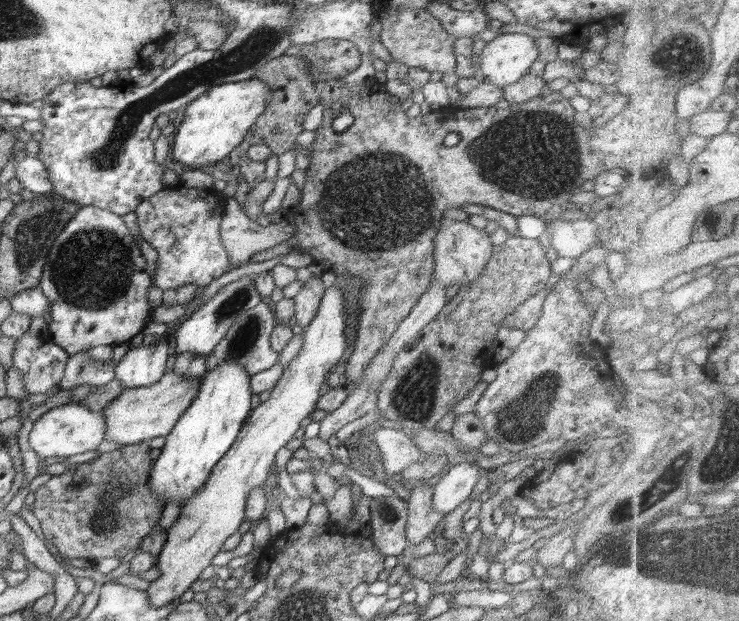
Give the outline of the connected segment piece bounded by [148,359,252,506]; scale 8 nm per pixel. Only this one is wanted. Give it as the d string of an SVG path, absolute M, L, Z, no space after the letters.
M226 359L205 374L194 401L166 436L162 453L153 462L148 485L164 501L164 506L172 501L184 505L186 499L204 485L212 467L228 453L252 412L251 376L244 366Z

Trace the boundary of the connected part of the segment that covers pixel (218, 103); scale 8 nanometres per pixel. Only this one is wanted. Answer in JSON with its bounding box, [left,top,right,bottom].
[172,78,272,170]

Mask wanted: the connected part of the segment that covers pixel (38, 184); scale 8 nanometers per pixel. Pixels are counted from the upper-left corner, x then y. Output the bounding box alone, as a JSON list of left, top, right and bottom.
[14,154,53,197]

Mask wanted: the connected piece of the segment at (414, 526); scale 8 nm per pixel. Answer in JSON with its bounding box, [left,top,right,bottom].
[406,483,444,545]

